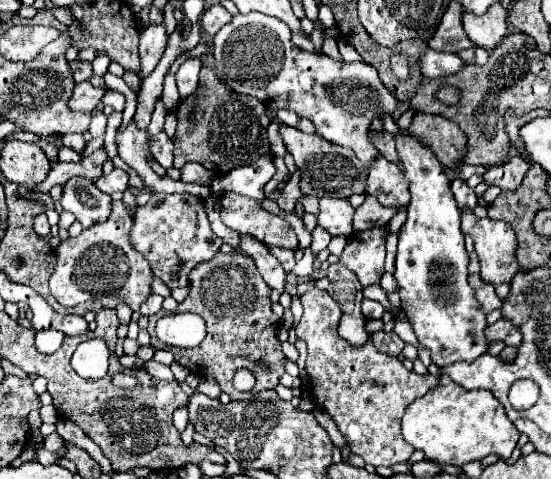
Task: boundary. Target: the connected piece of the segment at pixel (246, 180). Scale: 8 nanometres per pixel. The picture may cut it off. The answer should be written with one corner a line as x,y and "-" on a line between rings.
260,155
258,161
254,161
252,165
244,165
244,167
236,167
230,173
216,177
212,181
212,191
216,195
220,193
240,193
246,197
256,199
258,203
264,199
262,195
262,187
274,177
276,173
276,165
274,165
274,155

